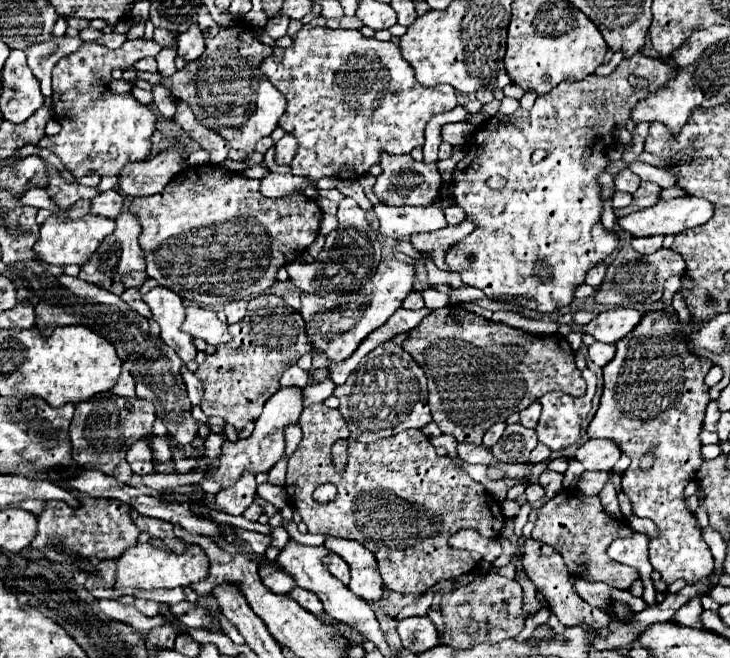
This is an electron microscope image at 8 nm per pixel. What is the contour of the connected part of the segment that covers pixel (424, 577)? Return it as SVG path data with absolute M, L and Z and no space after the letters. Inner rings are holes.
M322 402L304 408L300 416L300 426L304 436L296 452L288 460L288 474L286 474L286 490L292 506L302 516L302 522L308 526L308 532L348 538L366 546L376 556L380 574L384 578L384 586L388 586L390 590L402 594L408 592L424 594L436 582L462 576L472 568L476 568L476 564L480 562L480 556L476 552L454 550L448 546L448 538L462 528L474 528L484 538L500 536L506 516L502 514L498 500L494 500L492 494L488 494L480 482L474 482L448 456L438 456L436 448L428 442L428 438L422 432L404 430L390 438L382 438L372 444L362 444L350 438L350 430L346 428L346 420L340 416L340 412L326 408ZM346 438L348 438L348 462L344 470L336 470L332 460L332 446L338 440ZM326 482L334 484L338 488L338 494L332 502L318 504L312 498L312 494L320 484Z

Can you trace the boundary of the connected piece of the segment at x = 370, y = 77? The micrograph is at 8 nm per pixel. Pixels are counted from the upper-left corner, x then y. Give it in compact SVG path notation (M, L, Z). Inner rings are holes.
M310 24L302 26L294 36L292 46L274 48L272 56L262 60L260 70L288 102L278 126L298 140L296 156L290 162L292 174L310 180L326 176L354 180L364 176L370 166L380 164L382 152L410 154L412 148L424 144L426 122L434 114L456 108L456 90L452 86L422 86L414 76L414 68L402 58L398 44L364 38L358 30L332 30Z

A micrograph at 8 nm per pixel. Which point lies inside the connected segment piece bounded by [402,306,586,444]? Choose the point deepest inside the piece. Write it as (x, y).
(479, 372)

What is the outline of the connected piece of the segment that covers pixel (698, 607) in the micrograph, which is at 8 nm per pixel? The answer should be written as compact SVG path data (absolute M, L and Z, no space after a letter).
M696 596L696 598L692 598L686 606L682 606L682 608L674 614L672 622L676 620L676 624L680 624L680 626L690 626L690 628L702 630L702 628L704 628L702 622L700 622L702 610L704 610L704 608L702 608L702 602L700 602L700 596Z

